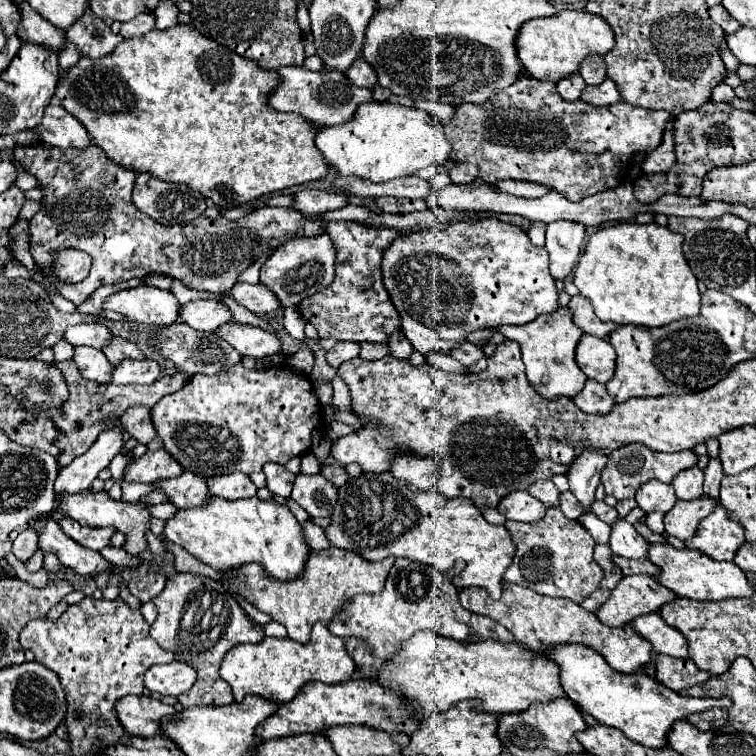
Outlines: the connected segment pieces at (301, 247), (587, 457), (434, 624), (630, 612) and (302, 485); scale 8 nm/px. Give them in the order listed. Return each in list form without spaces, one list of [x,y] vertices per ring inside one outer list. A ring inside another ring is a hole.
[[[316,235],[316,237],[300,237],[286,241],[280,245],[274,255],[266,259],[266,263],[260,269],[260,283],[270,287],[282,307],[294,307],[302,299],[322,291],[334,281],[334,263],[336,263],[336,247],[328,235]]]
[[[586,449],[582,455],[574,461],[574,467],[568,471],[570,491],[580,501],[584,513],[590,513],[590,507],[594,503],[594,491],[600,483],[600,471],[606,465],[606,455],[596,449]]]
[[[396,559],[380,595],[358,595],[332,619],[328,629],[342,639],[356,637],[366,641],[372,653],[382,661],[390,661],[398,655],[402,643],[418,629],[430,629],[456,641],[514,641],[514,635],[504,625],[472,613],[458,603],[458,589],[452,585],[452,573],[434,571],[434,567],[410,559]]]
[[[632,575],[616,585],[610,599],[596,611],[596,615],[604,625],[622,627],[640,615],[656,613],[662,605],[674,599],[676,595],[654,577]]]
[[[298,473],[292,489],[292,499],[310,513],[310,517],[330,517],[338,501],[338,489],[320,473]]]

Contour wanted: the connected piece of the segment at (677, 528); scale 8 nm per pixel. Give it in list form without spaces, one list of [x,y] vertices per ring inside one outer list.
[[[700,497],[694,501],[676,501],[676,507],[672,507],[664,515],[666,533],[682,541],[692,539],[702,517],[708,517],[714,511],[714,507],[716,507],[714,501],[706,497]]]

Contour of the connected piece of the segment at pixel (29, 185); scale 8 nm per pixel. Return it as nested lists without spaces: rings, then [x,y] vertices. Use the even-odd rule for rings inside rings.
[[[14,161],[14,165],[18,169],[16,186],[19,189],[22,191],[27,191],[37,187],[38,181],[34,176],[24,172],[19,162]]]

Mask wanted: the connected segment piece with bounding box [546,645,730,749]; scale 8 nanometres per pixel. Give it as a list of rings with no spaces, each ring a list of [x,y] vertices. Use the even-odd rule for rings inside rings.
[[[560,645],[546,653],[548,659],[558,663],[562,675],[562,687],[576,705],[580,705],[586,713],[596,717],[602,725],[620,729],[628,739],[652,747],[662,749],[668,747],[666,735],[670,735],[670,727],[678,719],[686,719],[694,713],[704,713],[714,707],[728,709],[730,699],[700,699],[700,697],[686,697],[668,687],[662,687],[656,679],[644,673],[620,673],[614,671],[598,651],[582,647],[582,645]]]

